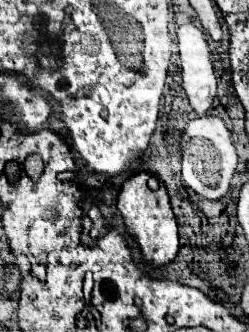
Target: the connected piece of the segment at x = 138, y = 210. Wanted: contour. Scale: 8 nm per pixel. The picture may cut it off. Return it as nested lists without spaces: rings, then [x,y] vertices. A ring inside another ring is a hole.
[[[136,172],[120,186],[118,210],[122,212],[128,230],[136,236],[144,260],[152,266],[164,266],[178,254],[178,224],[170,206],[166,186],[160,182],[158,190],[150,190],[146,186],[148,178],[148,172]]]

